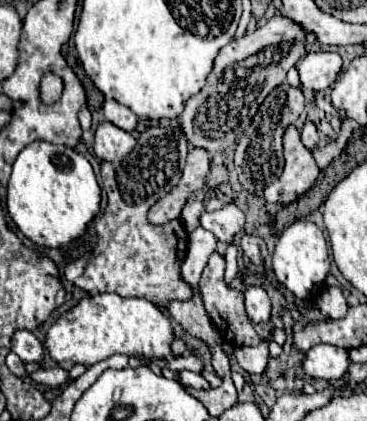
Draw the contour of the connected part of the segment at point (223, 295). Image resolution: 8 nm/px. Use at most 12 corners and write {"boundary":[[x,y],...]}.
{"boundary":[[224,257],[202,271],[206,313],[234,347],[258,345],[244,293],[224,283]]}

